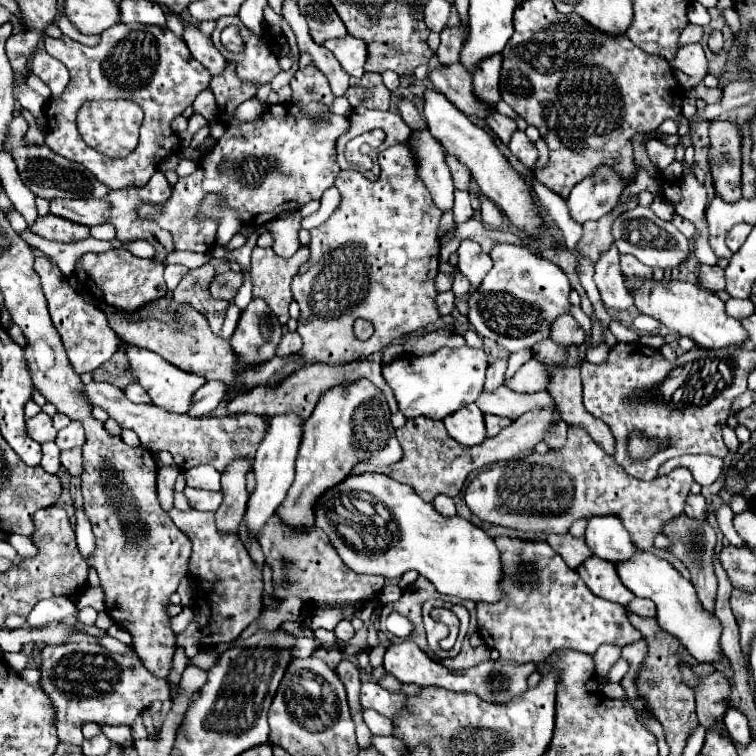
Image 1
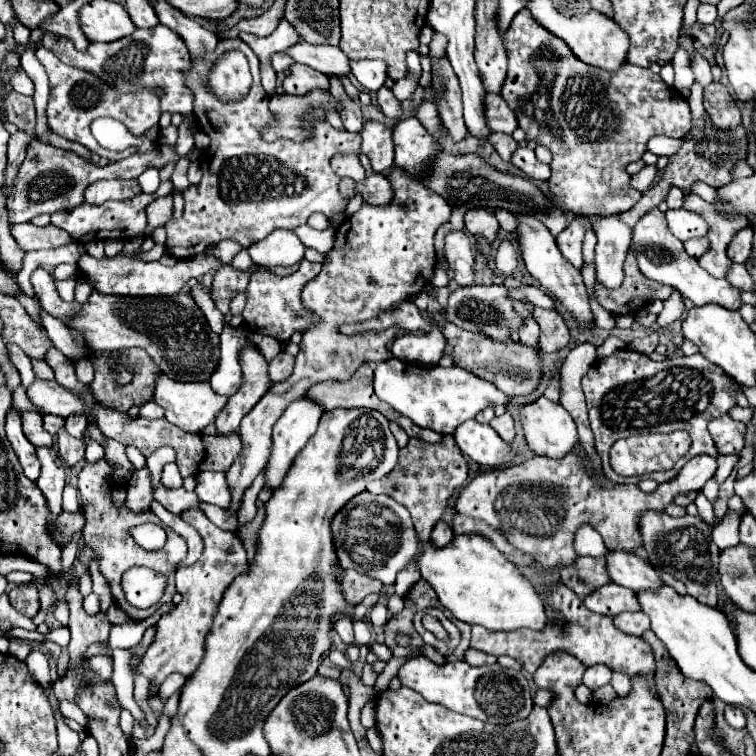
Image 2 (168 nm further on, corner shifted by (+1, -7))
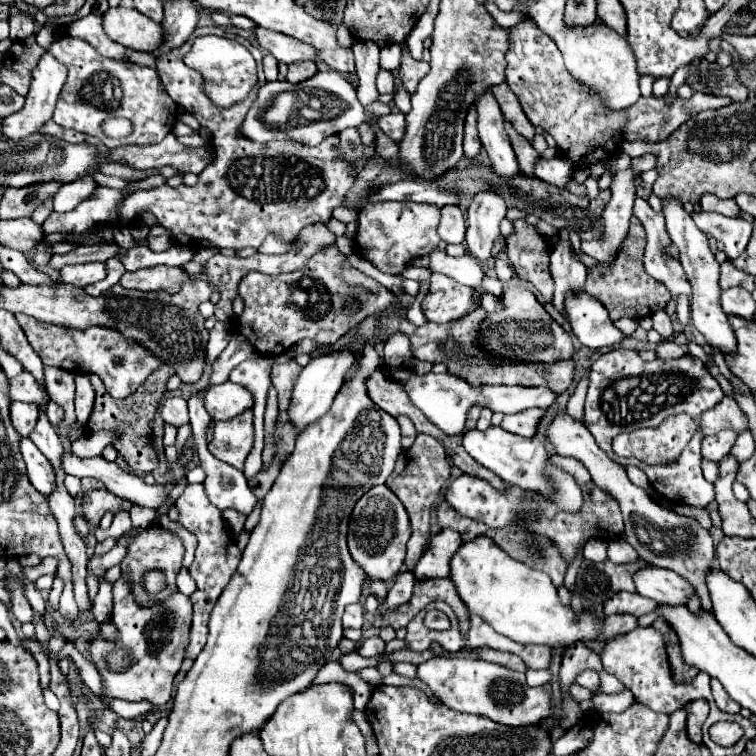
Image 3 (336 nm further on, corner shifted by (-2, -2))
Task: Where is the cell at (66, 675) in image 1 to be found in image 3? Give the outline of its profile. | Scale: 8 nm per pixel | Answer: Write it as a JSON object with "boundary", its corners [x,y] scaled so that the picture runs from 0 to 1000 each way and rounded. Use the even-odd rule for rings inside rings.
{"boundary":[[[247,642],[242,655],[234,660],[231,665],[234,676],[237,676],[237,692],[242,692],[258,710],[261,710],[261,726],[258,726],[258,742],[255,747],[250,750],[250,758],[253,763],[258,766],[261,771],[261,782],[253,787],[255,795],[255,829],[253,829],[253,851],[247,856],[247,866],[245,869],[253,869],[258,872],[266,858],[271,856],[274,851],[274,824],[276,824],[276,813],[279,813],[279,806],[282,800],[287,798],[290,787],[295,784],[298,774],[303,771],[306,761],[313,755],[313,747],[319,742],[319,729],[316,724],[308,718],[306,708],[298,702],[298,689],[292,684],[292,676],[274,660],[274,652],[269,647],[269,642]]]}

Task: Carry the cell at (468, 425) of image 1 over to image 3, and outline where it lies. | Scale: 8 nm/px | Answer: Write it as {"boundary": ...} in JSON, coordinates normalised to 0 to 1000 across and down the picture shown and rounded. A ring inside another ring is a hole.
{"boundary":[[[647,565],[644,570],[626,567],[626,570],[615,573],[612,591],[631,612],[636,612],[647,623],[657,626],[668,639],[684,642],[684,644],[689,644],[694,649],[713,652],[721,660],[737,663],[737,673],[739,676],[763,679],[771,671],[771,649],[769,649],[769,644],[763,642],[758,628],[753,628],[750,623],[734,618],[726,610],[726,599],[721,597],[721,589],[716,583],[679,575],[673,570],[665,570],[663,565]]]}

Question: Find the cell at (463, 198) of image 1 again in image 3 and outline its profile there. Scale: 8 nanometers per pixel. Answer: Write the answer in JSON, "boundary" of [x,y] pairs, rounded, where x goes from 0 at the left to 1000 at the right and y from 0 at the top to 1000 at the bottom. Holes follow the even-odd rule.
{"boundary":[[[636,253],[626,261],[618,279],[615,321],[628,343],[644,345],[649,340],[652,321],[663,313],[660,295],[668,287],[668,276],[665,261],[655,253]]]}

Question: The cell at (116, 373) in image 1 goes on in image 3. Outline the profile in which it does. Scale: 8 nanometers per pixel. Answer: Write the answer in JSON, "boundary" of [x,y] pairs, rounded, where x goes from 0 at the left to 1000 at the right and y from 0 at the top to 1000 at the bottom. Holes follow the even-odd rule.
{"boundary":[[[224,483],[213,485],[200,499],[194,499],[194,504],[176,522],[171,522],[168,528],[149,528],[139,517],[136,504],[128,496],[120,496],[118,499],[123,504],[123,515],[126,515],[128,525],[126,525],[123,546],[120,546],[120,552],[118,552],[115,562],[112,562],[112,570],[115,573],[152,570],[155,573],[155,581],[147,589],[155,594],[155,599],[163,604],[163,610],[173,618],[173,623],[179,628],[181,626],[200,626],[210,615],[208,594],[200,586],[200,578],[202,578],[202,552],[208,546],[210,533],[216,530],[216,522],[221,517],[221,504],[224,504],[226,496],[231,496],[231,488],[229,485],[224,485]]]}

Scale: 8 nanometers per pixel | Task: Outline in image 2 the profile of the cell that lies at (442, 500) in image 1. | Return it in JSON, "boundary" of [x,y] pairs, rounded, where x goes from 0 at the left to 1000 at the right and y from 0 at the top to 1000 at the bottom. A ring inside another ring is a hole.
{"boundary":[[[579,688],[579,693],[571,701],[571,717],[579,720],[579,722],[587,722],[587,720],[593,720],[598,714],[598,709],[601,709],[598,698],[587,688]]]}

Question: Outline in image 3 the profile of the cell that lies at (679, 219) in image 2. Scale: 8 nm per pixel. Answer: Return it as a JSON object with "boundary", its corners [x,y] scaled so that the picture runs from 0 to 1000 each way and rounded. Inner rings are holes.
{"boundary":[[[933,279],[917,282],[917,290],[930,308],[940,308],[948,319],[959,321],[959,337],[964,343],[978,340],[993,316],[996,298],[985,290],[956,287],[951,282],[933,282]]]}

